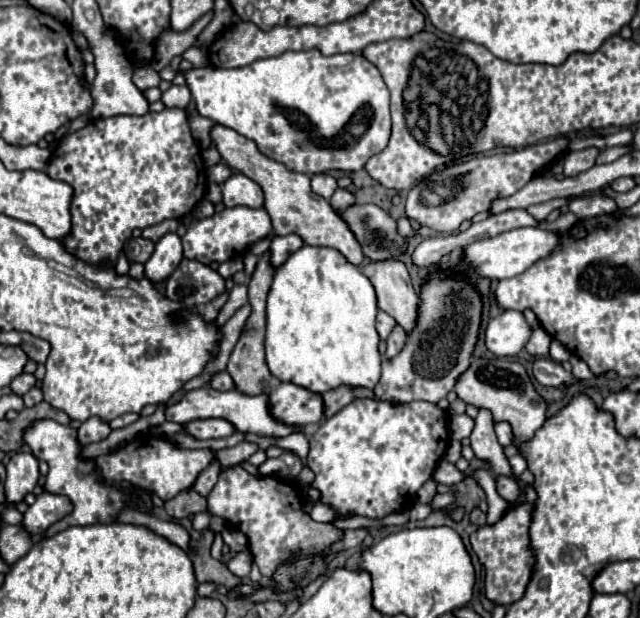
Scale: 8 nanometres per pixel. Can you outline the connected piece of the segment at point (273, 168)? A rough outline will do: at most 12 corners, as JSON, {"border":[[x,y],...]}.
{"border":[[223,125],[211,137],[231,169],[267,193],[275,235],[333,247],[351,265],[361,245],[309,175],[259,153]]}

